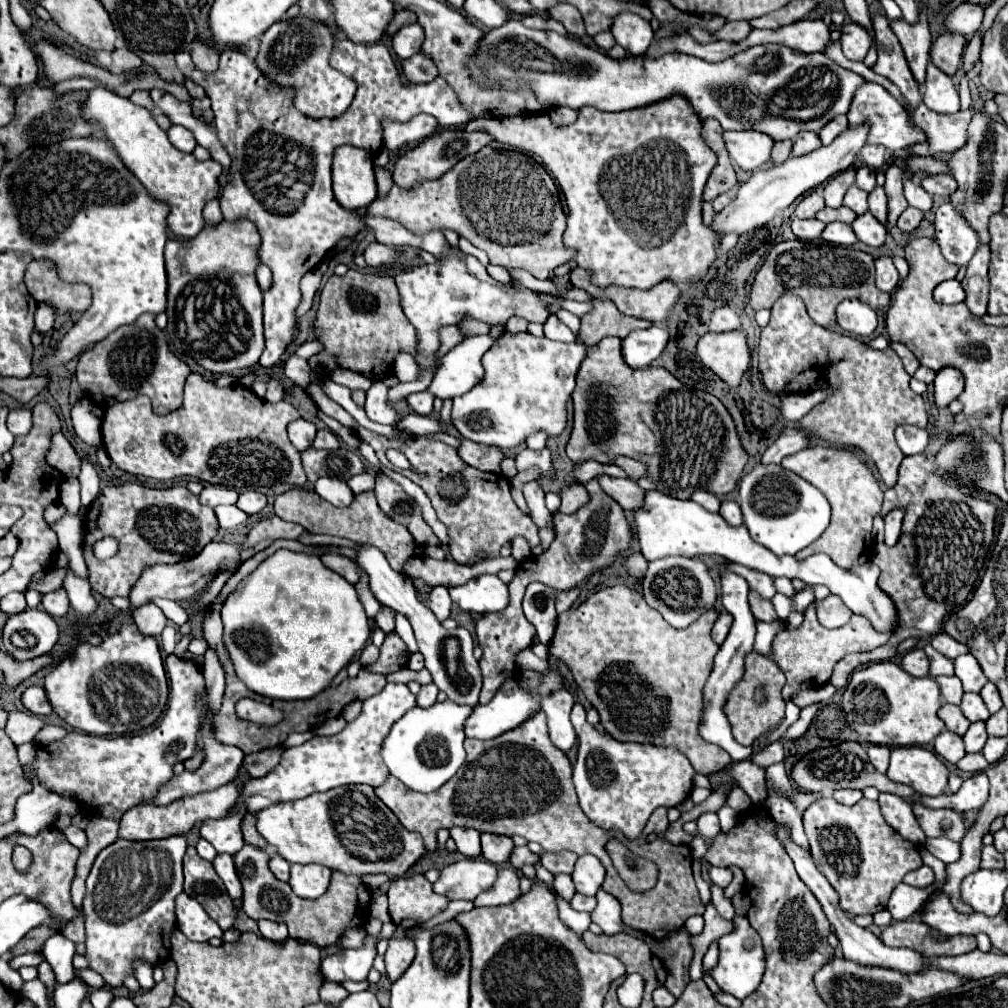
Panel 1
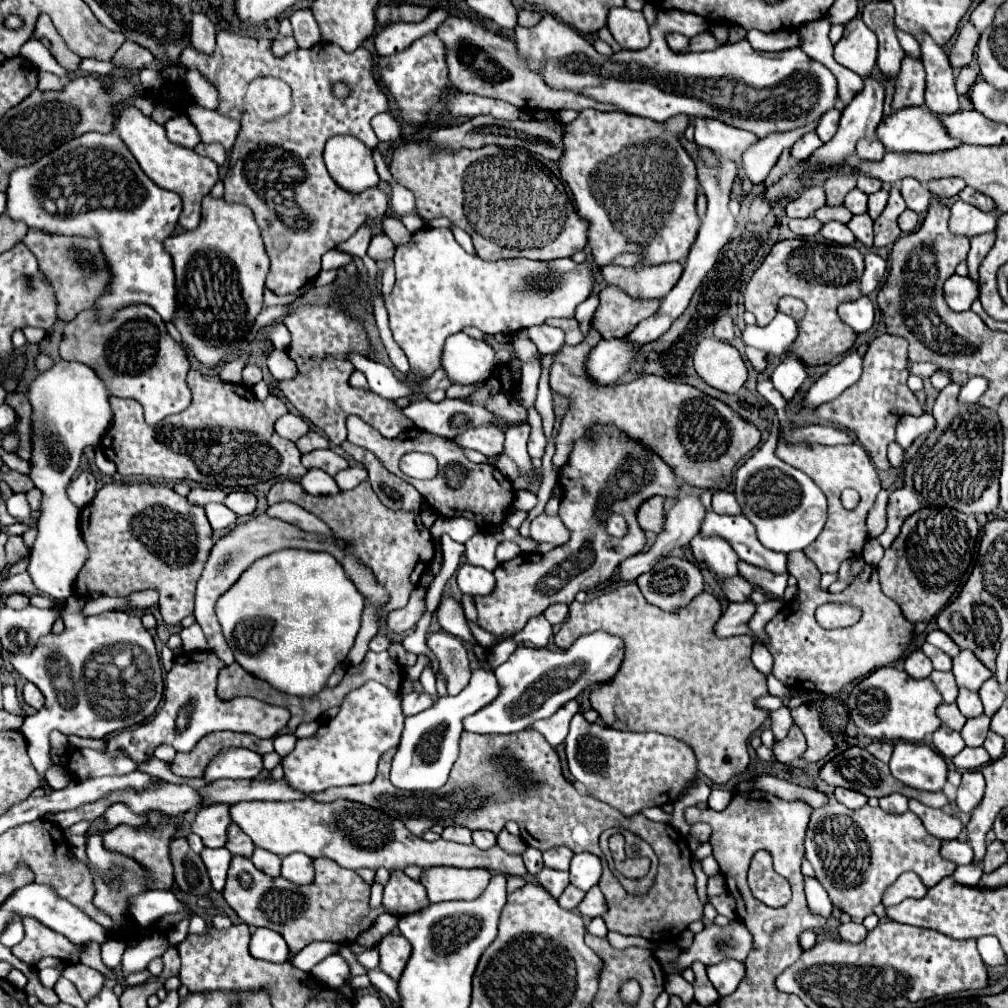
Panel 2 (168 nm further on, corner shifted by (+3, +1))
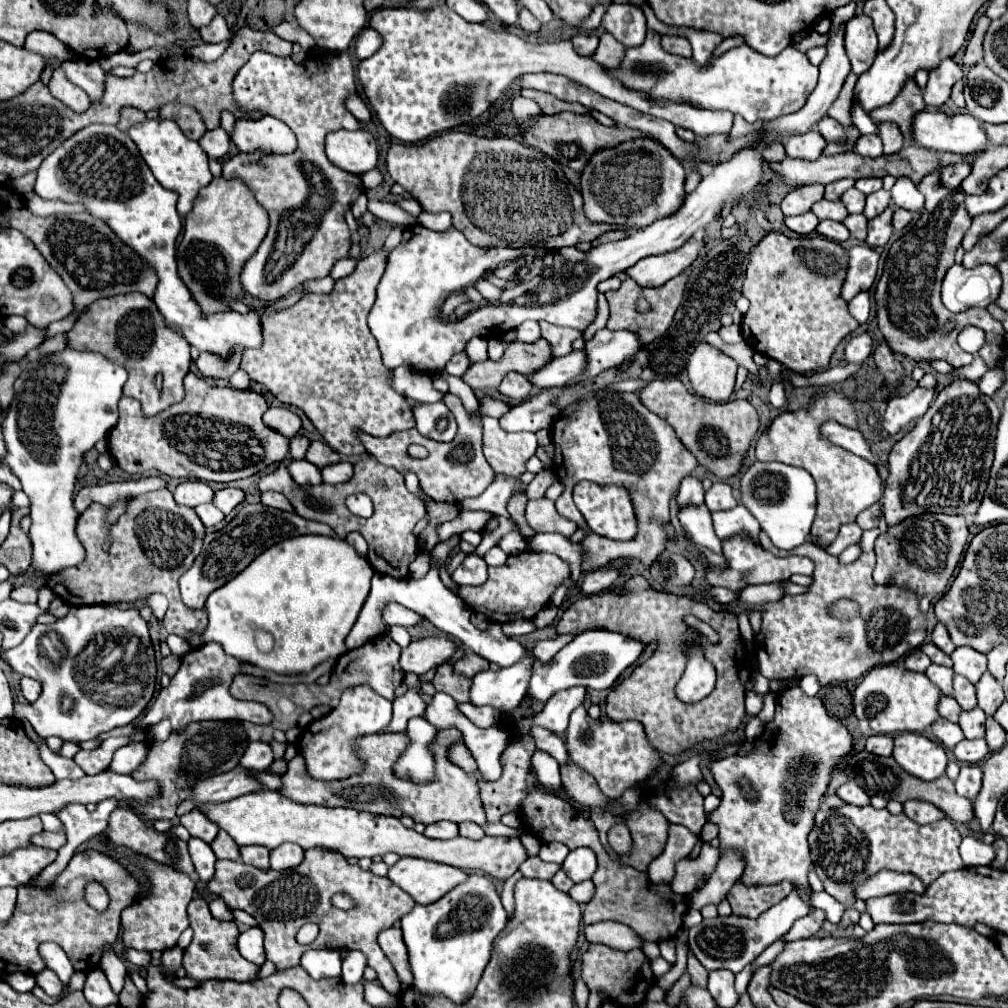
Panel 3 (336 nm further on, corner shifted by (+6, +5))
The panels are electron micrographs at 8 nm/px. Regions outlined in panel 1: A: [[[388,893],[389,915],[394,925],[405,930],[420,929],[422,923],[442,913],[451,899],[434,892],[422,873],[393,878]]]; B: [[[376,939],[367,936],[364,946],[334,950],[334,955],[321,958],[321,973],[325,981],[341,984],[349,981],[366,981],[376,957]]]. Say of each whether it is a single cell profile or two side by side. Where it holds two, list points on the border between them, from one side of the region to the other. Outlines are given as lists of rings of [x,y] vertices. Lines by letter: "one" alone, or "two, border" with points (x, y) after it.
A: one
B: one

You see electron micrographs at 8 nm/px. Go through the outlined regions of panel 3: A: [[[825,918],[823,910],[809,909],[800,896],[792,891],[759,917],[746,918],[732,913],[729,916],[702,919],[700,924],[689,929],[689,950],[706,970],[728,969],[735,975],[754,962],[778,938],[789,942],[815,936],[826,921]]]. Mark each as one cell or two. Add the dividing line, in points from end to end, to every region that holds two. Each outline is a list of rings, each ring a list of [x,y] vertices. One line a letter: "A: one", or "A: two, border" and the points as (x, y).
A: two, border (811, 909), (800, 917), (783, 937)

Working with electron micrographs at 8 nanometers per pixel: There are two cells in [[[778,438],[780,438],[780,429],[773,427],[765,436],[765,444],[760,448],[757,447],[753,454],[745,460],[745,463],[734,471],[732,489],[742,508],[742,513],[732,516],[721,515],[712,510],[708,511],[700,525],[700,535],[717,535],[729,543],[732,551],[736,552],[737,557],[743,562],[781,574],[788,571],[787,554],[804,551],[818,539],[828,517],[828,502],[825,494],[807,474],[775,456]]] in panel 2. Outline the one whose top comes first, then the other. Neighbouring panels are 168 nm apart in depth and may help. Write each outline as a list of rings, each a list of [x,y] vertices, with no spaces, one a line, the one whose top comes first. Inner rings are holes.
[[[779,427],[765,436],[765,444],[753,452],[745,463],[734,471],[732,489],[745,518],[756,528],[761,544],[774,552],[804,551],[821,534],[828,517],[827,497],[822,490],[797,468],[775,456]]]
[[[708,511],[700,525],[700,535],[717,535],[726,540],[743,562],[776,574],[788,571],[787,555],[765,548],[756,535],[756,528],[743,513],[732,516]]]

